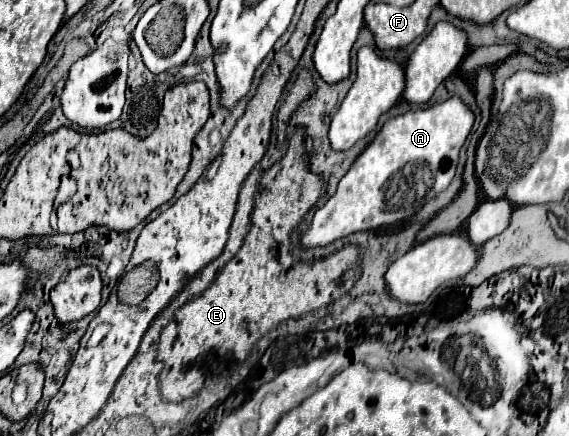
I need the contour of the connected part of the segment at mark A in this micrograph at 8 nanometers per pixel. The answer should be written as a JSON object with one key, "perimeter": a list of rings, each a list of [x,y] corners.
{"perimeter":[[[459,96],[447,98],[445,102],[425,110],[411,110],[401,116],[389,118],[377,132],[373,142],[355,158],[347,174],[341,178],[337,192],[321,208],[317,208],[307,230],[299,234],[301,248],[309,250],[327,246],[333,240],[345,238],[353,232],[375,230],[379,226],[403,220],[403,216],[397,212],[385,212],[383,186],[391,180],[395,172],[399,172],[409,162],[427,162],[435,176],[433,192],[439,194],[441,190],[445,190],[455,176],[455,168],[459,162],[459,148],[469,136],[473,122],[475,122],[473,112],[463,104],[463,100],[459,100]]]}

